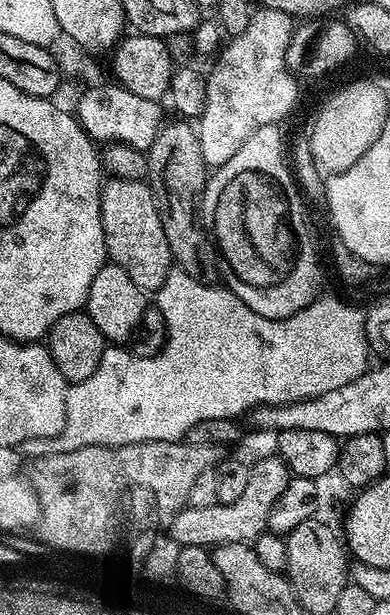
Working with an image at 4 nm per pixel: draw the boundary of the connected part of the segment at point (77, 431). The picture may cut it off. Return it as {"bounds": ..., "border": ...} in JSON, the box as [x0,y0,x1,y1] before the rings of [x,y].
{"bounds":[18,268,370,459],"border":[[[172,268],[166,275],[166,283],[162,283],[162,287],[155,290],[154,293],[154,304],[159,307],[166,319],[166,343],[162,347],[162,351],[158,351],[158,355],[140,357],[128,347],[105,348],[102,363],[98,363],[94,375],[90,375],[90,379],[82,379],[69,384],[68,394],[66,395],[66,423],[62,427],[62,431],[58,431],[58,435],[53,437],[26,439],[26,443],[19,445],[18,453],[28,457],[27,459],[35,459],[46,455],[62,455],[66,451],[78,451],[82,447],[94,447],[95,445],[129,445],[130,443],[146,443],[147,441],[182,441],[187,438],[188,433],[194,426],[202,423],[202,419],[226,419],[227,417],[240,419],[243,418],[244,412],[245,416],[259,405],[289,405],[306,399],[314,399],[318,395],[326,395],[328,391],[334,391],[334,387],[346,387],[346,383],[358,379],[369,368],[368,357],[370,358],[370,350],[368,348],[368,336],[364,330],[365,310],[363,308],[359,309],[356,305],[347,305],[346,302],[339,301],[336,297],[320,295],[317,296],[316,300],[310,302],[305,309],[290,315],[286,319],[270,319],[258,315],[258,311],[246,307],[246,303],[242,303],[242,299],[238,299],[238,295],[234,295],[223,284],[212,284],[216,283],[209,283],[207,280],[190,275],[185,269]]]}

